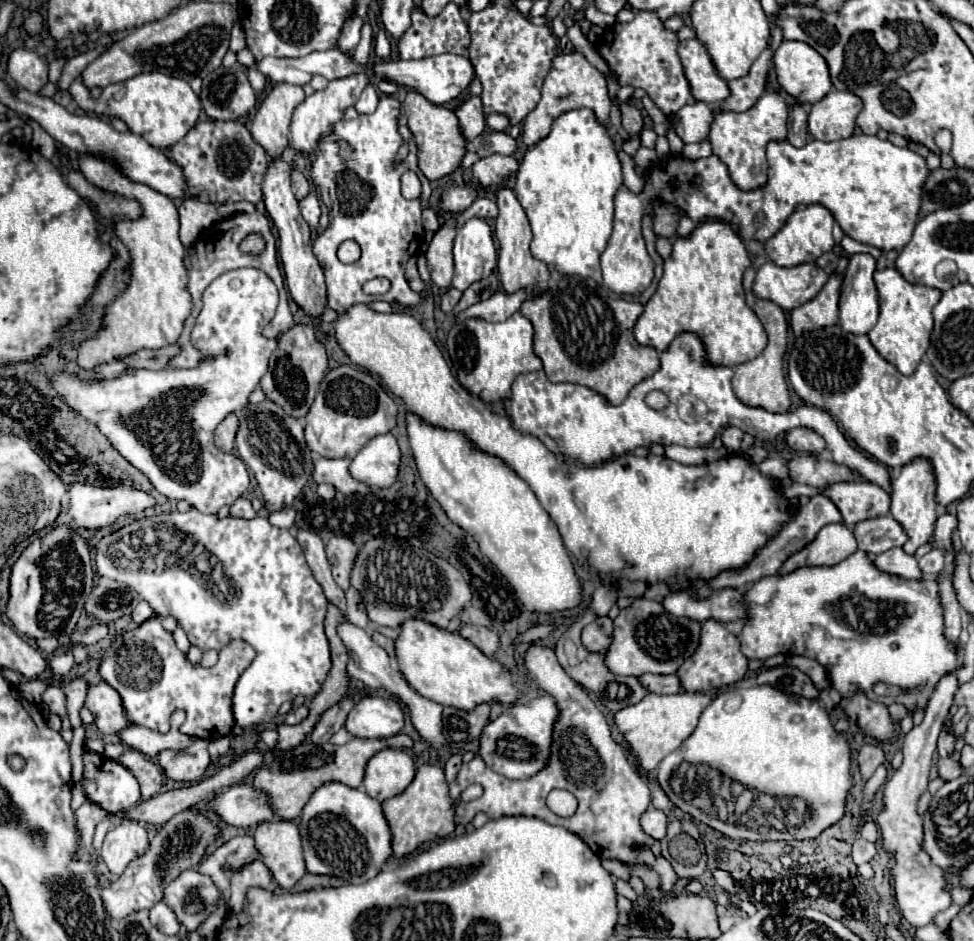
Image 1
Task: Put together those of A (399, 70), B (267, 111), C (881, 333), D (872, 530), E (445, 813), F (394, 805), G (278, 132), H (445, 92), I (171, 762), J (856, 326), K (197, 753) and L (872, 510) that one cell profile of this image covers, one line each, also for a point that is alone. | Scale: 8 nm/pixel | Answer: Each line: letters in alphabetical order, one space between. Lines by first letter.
A H
B G
C
D
E F
I K
J
L

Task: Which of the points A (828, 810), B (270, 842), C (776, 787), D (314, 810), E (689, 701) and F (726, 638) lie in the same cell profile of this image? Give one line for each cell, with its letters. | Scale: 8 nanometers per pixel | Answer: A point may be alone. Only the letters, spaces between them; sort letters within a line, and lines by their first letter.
A C
B
D
E
F

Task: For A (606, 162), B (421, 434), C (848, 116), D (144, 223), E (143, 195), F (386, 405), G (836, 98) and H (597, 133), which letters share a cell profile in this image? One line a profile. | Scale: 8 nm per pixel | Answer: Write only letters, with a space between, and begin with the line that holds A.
A H
B
C G
D E
F

